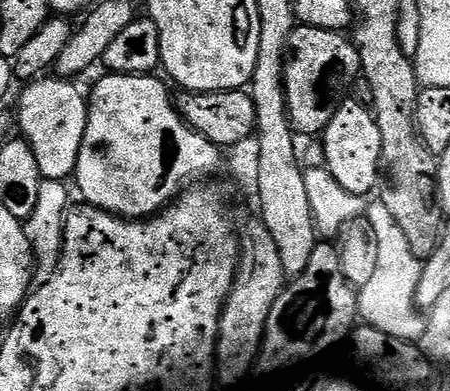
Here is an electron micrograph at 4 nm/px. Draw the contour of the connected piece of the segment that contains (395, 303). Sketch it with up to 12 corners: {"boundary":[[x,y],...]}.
{"boundary":[[385,202],[376,263],[360,288],[365,323],[418,342],[423,261]]}

